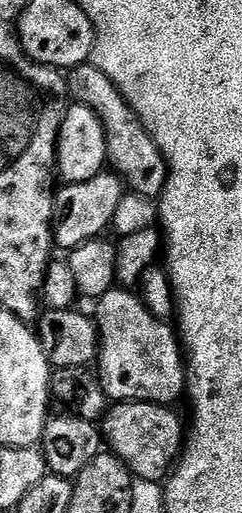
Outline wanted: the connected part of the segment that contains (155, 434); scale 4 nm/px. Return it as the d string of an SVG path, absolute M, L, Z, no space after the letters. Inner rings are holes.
M122 401L114 404L112 408L106 412L103 418L103 441L111 452L120 459L120 461L127 466L129 472L133 474L134 478L139 480L151 480L157 482L164 482L169 474L173 472L184 448L187 440L187 425L186 422L181 422L181 417L176 413L176 408L168 405L156 405L155 403L147 403L146 401Z

